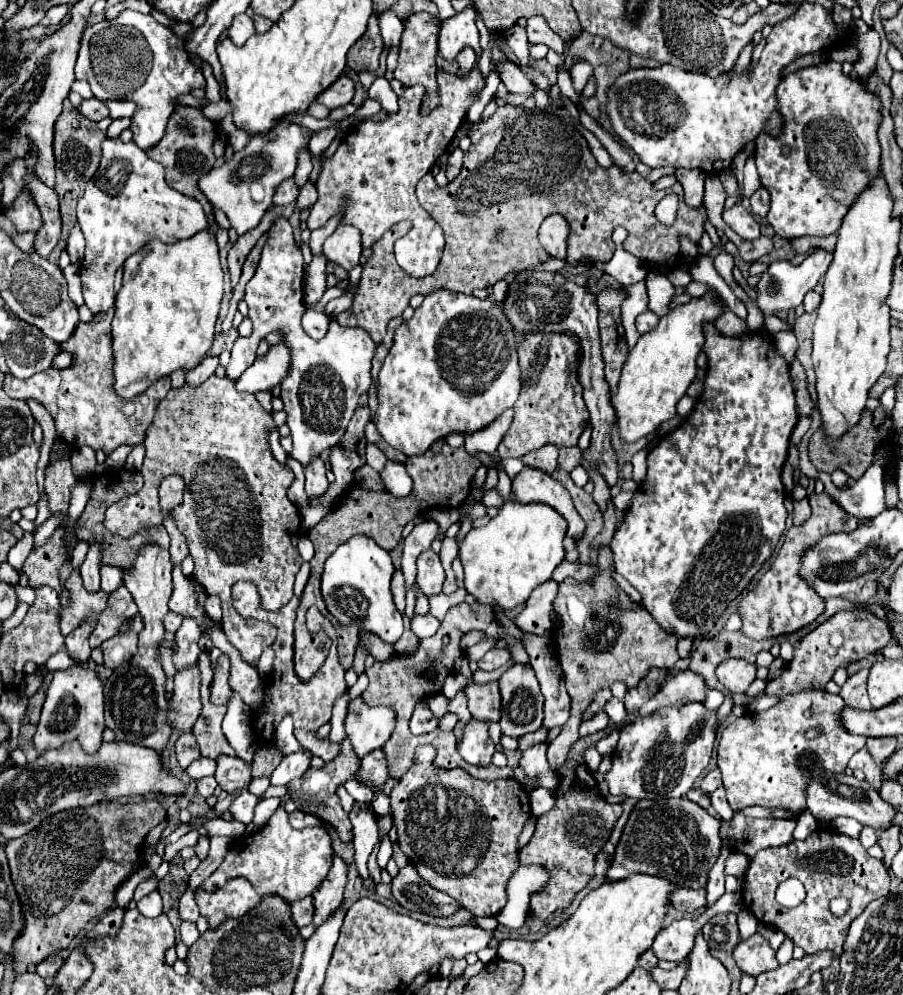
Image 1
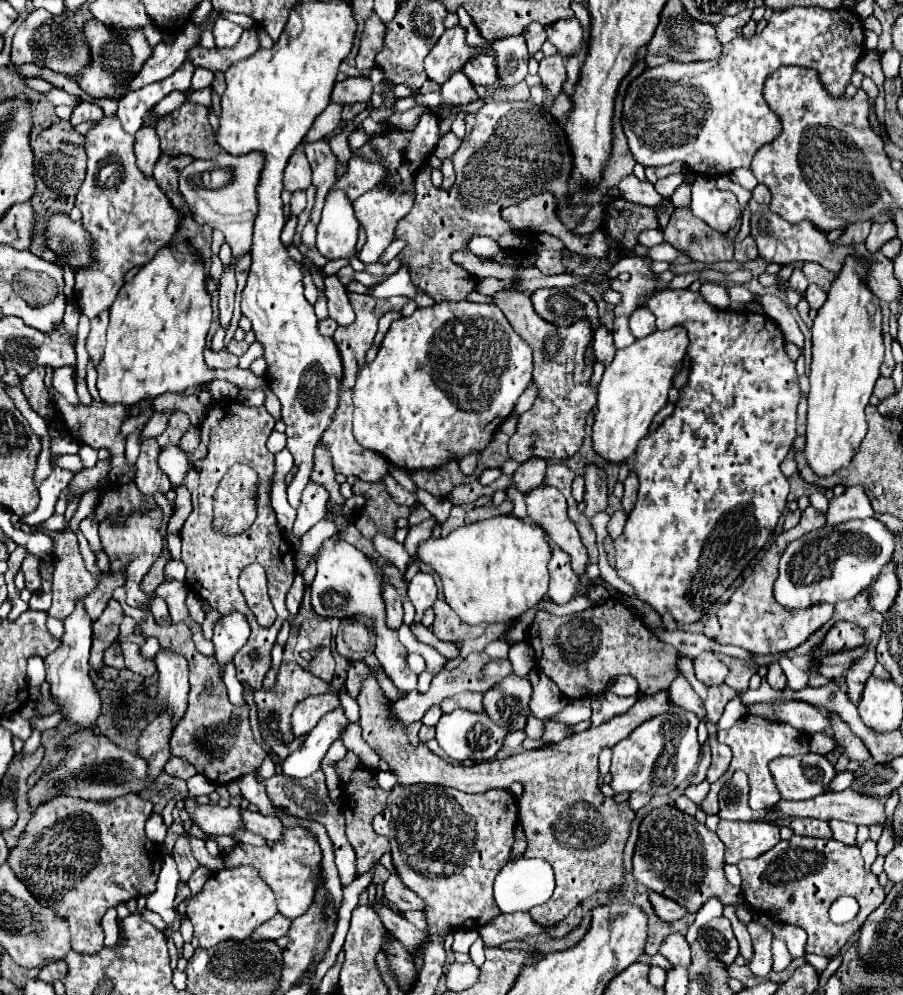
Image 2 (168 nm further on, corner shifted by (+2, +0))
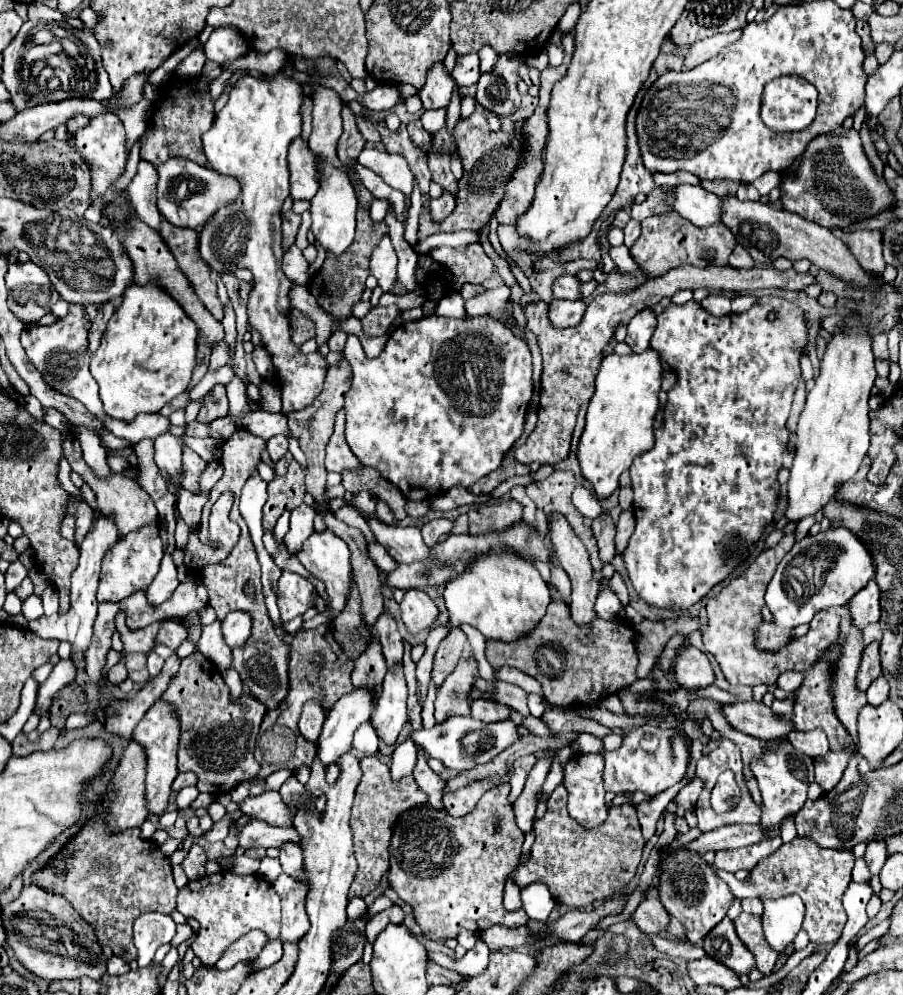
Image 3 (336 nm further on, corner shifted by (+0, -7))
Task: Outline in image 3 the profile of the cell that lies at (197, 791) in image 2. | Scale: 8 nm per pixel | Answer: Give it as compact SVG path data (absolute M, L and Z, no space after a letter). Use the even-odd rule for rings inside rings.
M190 786L190 788L184 788L178 792L178 798L176 798L176 804L178 804L178 810L188 810L188 806L192 804L192 800L198 796L198 788L196 786Z

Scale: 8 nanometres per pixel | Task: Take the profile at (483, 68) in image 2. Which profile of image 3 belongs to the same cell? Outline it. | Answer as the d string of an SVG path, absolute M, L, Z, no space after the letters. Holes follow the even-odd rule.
M472 52L472 54L466 54L466 56L458 56L456 66L452 70L452 76L454 76L458 86L478 84L478 78L480 78L480 60L478 60L478 54Z

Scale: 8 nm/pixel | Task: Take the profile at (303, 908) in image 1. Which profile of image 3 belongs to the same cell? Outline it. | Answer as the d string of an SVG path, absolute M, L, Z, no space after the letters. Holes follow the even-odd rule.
M252 930L252 932L244 934L240 940L236 940L234 946L230 946L222 954L222 958L216 962L216 968L228 970L242 960L254 960L254 958L258 958L258 954L262 952L262 948L268 942L270 942L270 938L266 938L266 934L262 934L262 930Z

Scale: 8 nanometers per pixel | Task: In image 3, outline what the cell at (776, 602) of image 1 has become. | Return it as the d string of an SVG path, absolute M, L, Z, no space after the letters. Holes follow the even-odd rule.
M794 532L786 534L776 548L764 550L750 564L750 568L742 576L734 578L730 582L730 586L726 586L706 606L706 610L708 610L708 630L702 632L704 646L718 660L718 664L720 664L720 668L722 668L722 672L724 672L724 676L730 684L748 684L748 686L774 684L782 670L806 672L818 660L818 654L822 654L822 650L826 650L826 646L832 646L838 640L842 618L850 620L848 608L822 610L812 618L810 630L808 630L806 636L790 640L782 650L776 650L776 652L758 650L758 646L756 646L756 626L760 626L764 622L764 618L762 618L764 592L766 592L766 586L768 586L770 578L774 576L774 570L776 570L778 562L794 546L794 542L796 542L796 534Z

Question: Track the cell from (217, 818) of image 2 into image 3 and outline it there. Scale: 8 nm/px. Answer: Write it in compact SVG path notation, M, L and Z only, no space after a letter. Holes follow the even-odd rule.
M250 820L242 830L236 828L236 822L230 824L230 834L236 834L238 838L238 844L242 848L270 848L274 844L282 846L284 842L300 842L300 836L294 828L276 828L276 826L270 826L262 820ZM288 836L294 836L294 840L278 840L278 838L288 838Z

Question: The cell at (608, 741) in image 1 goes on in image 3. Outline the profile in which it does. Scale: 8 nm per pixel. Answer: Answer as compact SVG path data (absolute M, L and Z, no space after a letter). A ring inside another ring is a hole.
M580 754L564 764L564 786L568 790L568 812L584 828L596 828L606 820L602 786L602 756Z

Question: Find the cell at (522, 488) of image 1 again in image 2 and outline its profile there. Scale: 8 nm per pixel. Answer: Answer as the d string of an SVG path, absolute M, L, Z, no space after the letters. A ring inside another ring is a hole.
M542 485L526 493L526 505L528 517L544 529L548 543L554 543L562 551L566 551L572 557L572 569L578 577L582 577L588 567L588 553L574 523L566 515L564 495L554 487Z

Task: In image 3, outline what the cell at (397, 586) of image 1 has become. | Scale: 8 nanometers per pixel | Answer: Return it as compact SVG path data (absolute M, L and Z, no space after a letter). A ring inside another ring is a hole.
M382 612L378 616L378 622L374 624L374 628L376 628L378 640L380 640L382 648L384 648L386 664L392 666L394 662L402 662L404 646L402 646L402 636L400 636L396 620L388 612Z

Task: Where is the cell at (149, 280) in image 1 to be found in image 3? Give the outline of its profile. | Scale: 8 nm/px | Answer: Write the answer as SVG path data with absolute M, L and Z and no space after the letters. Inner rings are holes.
M150 280L144 286L132 284L122 296L122 304L116 308L114 316L108 322L108 328L102 336L100 348L92 354L90 372L100 386L100 400L108 416L132 422L138 414L158 412L164 404L176 398L190 386L192 372L196 368L196 350L198 350L198 328L192 318L184 314L182 306L166 292L158 282Z

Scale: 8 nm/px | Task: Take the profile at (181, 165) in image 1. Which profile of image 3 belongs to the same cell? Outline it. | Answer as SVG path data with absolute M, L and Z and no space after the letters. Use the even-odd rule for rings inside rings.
M162 218L162 226L158 232L164 238L172 256L176 258L180 270L190 280L196 296L216 320L222 320L224 306L216 294L216 284L210 278L210 266L206 266L206 262L202 262L202 256L198 254L198 232L194 232L194 236L176 236L178 230L180 228L170 226L170 222Z

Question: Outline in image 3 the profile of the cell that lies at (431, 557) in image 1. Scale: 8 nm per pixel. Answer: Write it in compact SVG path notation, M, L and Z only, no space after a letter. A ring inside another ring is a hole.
M416 588L406 590L404 600L400 602L400 608L402 608L402 620L410 632L428 628L438 616L438 608L434 600L426 592L416 590Z

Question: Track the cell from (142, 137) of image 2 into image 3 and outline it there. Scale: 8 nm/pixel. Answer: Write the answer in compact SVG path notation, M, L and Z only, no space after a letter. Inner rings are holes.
M140 160L138 164L138 172L132 178L130 186L126 188L130 202L136 210L136 214L142 218L142 222L146 222L148 226L156 228L160 226L160 210L154 202L154 190L158 184L158 170L154 164Z

